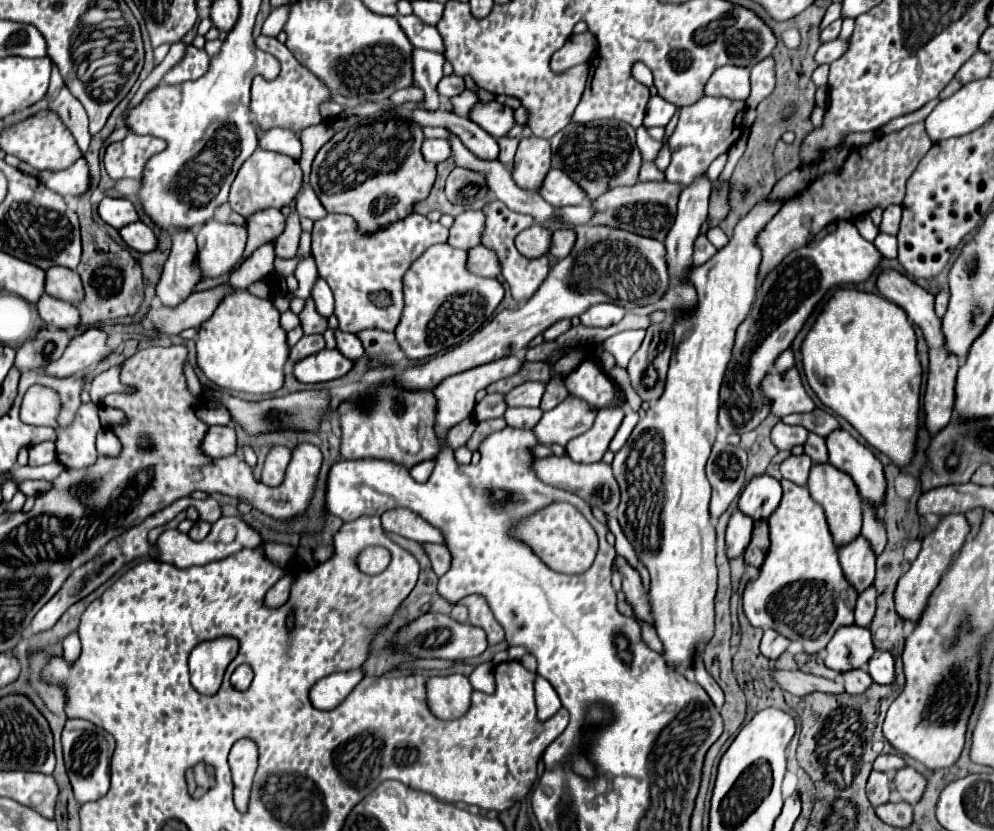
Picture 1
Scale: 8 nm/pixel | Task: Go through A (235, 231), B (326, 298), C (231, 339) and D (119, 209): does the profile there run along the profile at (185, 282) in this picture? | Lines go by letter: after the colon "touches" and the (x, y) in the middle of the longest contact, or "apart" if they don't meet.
A: touches (197, 255)
B: apart
C: apart
D: apart

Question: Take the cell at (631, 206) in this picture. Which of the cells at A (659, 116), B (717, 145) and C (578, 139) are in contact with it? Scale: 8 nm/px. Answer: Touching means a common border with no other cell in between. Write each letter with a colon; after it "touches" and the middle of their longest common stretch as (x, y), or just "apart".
A: apart
B: touches (674, 182)
C: touches (612, 189)

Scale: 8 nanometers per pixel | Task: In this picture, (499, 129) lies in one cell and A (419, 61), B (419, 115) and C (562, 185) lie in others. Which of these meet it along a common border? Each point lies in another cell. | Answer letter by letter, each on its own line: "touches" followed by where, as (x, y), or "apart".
A: apart
B: touches (482, 128)
C: apart

